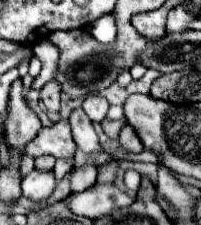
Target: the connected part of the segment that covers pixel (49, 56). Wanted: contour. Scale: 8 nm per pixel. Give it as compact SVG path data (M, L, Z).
M39 40L33 44L33 52L35 56L41 60L43 68L41 68L41 74L37 78L33 78L33 84L31 88L33 90L41 90L47 82L55 80L57 72L59 72L59 48L55 44L51 44L49 40Z

